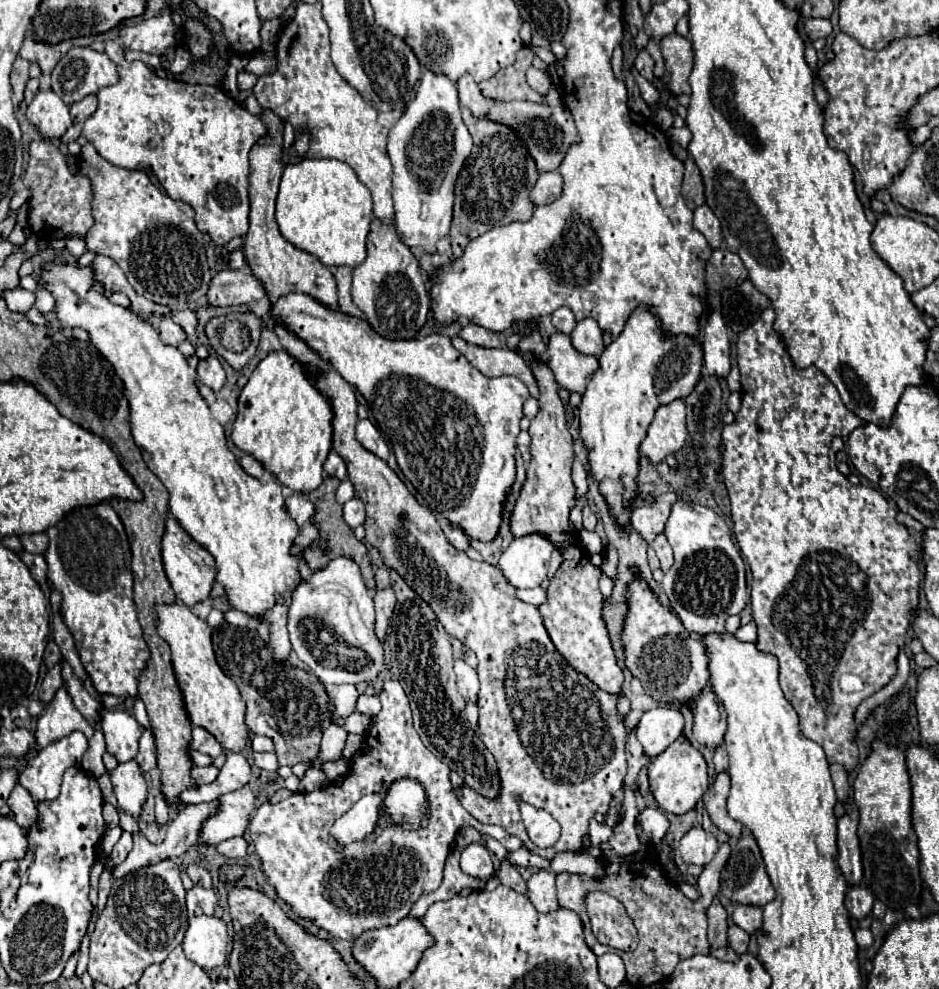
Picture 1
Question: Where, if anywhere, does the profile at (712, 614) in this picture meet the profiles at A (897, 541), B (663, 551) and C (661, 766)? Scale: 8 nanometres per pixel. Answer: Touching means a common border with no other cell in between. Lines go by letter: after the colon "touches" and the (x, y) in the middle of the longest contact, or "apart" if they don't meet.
A: touches (738, 548)
B: touches (672, 551)
C: apart

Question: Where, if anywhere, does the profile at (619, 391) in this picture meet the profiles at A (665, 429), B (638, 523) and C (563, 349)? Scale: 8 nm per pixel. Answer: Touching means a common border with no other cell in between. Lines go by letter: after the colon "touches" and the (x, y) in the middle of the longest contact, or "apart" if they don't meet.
A: touches (653, 419)
B: touches (629, 514)
C: touches (592, 376)

